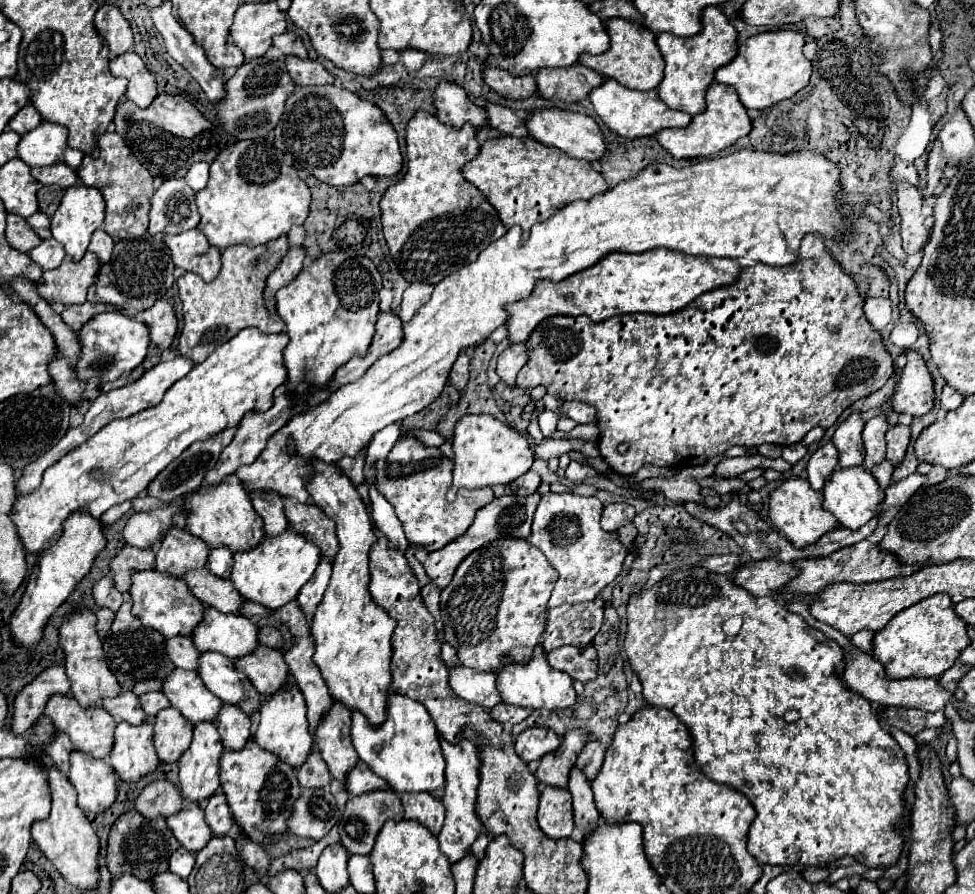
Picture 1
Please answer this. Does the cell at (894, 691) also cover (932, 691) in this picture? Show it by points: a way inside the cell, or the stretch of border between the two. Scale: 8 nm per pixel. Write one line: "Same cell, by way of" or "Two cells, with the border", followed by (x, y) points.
Same cell, by way of (932, 689)

